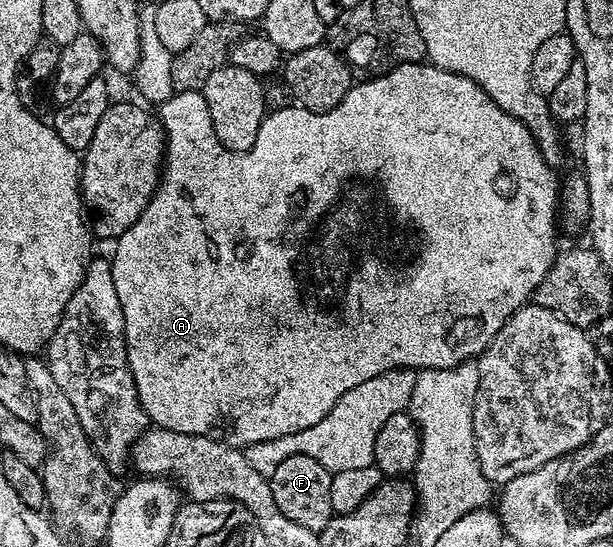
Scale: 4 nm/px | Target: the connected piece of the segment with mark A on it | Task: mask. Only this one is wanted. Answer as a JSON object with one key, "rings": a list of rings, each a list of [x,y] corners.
{"rings":[[[429,62],[416,64],[401,64],[398,68],[391,68],[389,72],[366,78],[363,84],[355,83],[349,94],[327,112],[312,112],[308,108],[293,106],[282,108],[279,112],[271,111],[262,119],[260,130],[256,134],[256,142],[247,152],[229,152],[216,138],[216,130],[212,130],[212,118],[208,114],[208,106],[200,98],[188,98],[187,93],[175,91],[157,109],[156,115],[166,131],[166,155],[162,166],[162,174],[158,181],[158,189],[152,194],[148,206],[136,218],[136,222],[122,236],[117,237],[113,245],[114,256],[110,260],[112,266],[112,282],[116,284],[116,298],[120,298],[120,310],[124,316],[124,338],[126,339],[126,367],[129,368],[134,379],[134,388],[138,392],[138,400],[147,417],[159,428],[170,428],[174,432],[183,432],[189,436],[200,436],[213,433],[217,424],[227,424],[234,428],[234,436],[239,445],[259,444],[276,438],[284,438],[288,434],[296,434],[300,430],[308,430],[308,426],[316,426],[332,406],[352,386],[360,386],[360,382],[368,382],[368,378],[376,378],[376,374],[393,372],[400,368],[421,370],[423,368],[451,368],[456,364],[465,364],[471,358],[481,356],[490,343],[490,339],[497,334],[500,326],[517,308],[523,307],[531,299],[530,296],[541,284],[547,283],[556,259],[554,248],[554,220],[556,224],[556,209],[560,204],[560,176],[554,173],[555,169],[546,163],[542,151],[538,149],[534,135],[526,129],[516,118],[488,98],[480,86],[469,80],[459,72],[436,68]]]}

